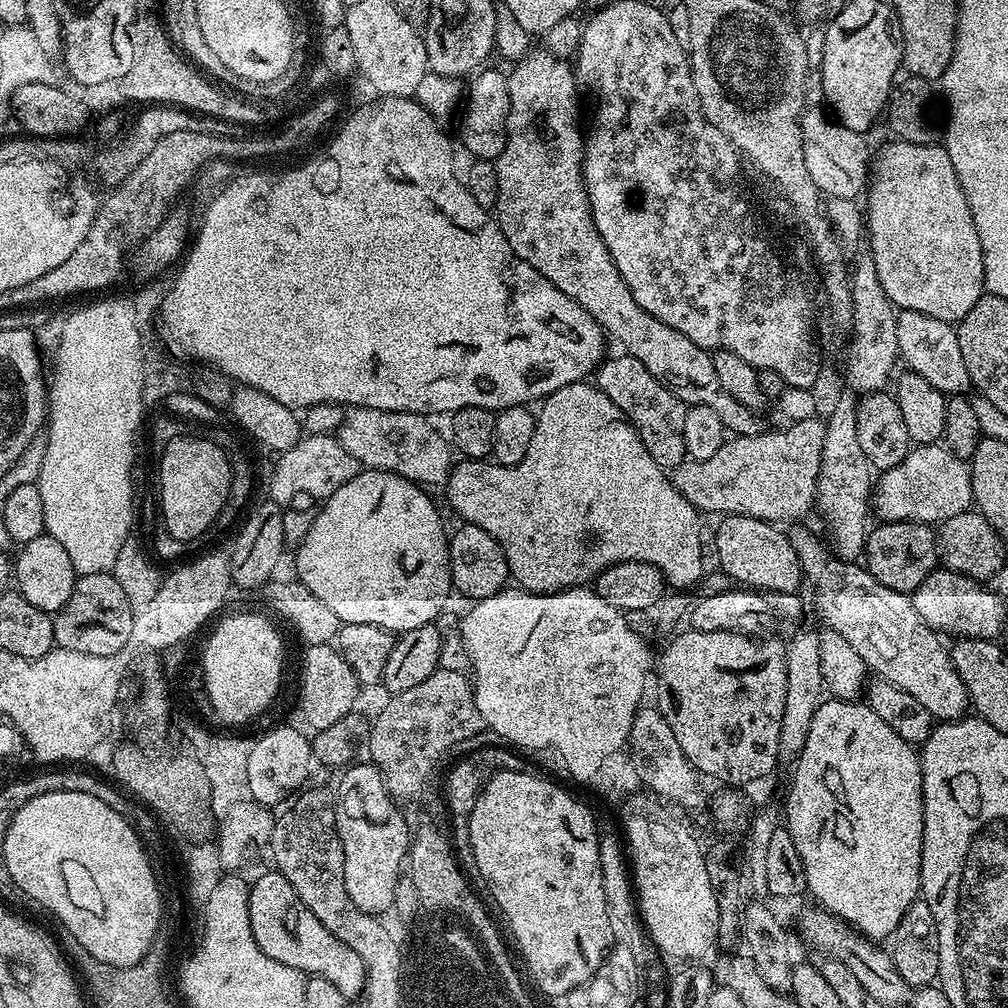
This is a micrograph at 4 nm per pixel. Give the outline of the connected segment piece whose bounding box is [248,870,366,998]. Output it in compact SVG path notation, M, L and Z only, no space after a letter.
M269 870L269 872L262 873L256 881L251 881L248 889L248 909L250 910L250 930L262 954L274 958L274 962L282 962L282 966L294 966L294 970L305 973L309 977L321 976L334 982L334 986L342 990L345 998L359 997L363 993L366 970L362 958L358 958L358 954L354 954L350 946L334 938L334 934L330 934L330 930L326 930L326 926L322 926L322 922L318 922L318 918L314 918L314 914L306 910L306 906L302 906L302 898L294 894L294 886L286 882L281 872Z

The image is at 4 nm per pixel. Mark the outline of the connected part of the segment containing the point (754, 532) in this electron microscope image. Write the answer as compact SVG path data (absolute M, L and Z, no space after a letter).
M728 514L721 520L724 521L716 528L716 560L730 579L761 594L801 591L804 571L800 568L794 546L790 546L787 531L779 532L775 523L753 516Z

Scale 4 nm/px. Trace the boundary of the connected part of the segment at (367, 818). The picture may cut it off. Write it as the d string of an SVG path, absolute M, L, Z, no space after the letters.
M371 762L353 763L343 769L340 785L334 788L336 825L342 842L346 866L346 894L354 898L354 906L363 912L384 908L392 900L392 884L396 884L396 864L404 852L404 824L392 808L392 793L388 791L379 768Z

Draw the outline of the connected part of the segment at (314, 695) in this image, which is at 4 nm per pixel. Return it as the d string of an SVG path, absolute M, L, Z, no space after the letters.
M310 644L303 649L304 652L304 669L300 672L300 712L304 715L306 723L312 727L313 733L326 730L338 722L338 718L348 716L356 707L356 699L360 696L362 685L360 679L350 670L350 662L342 658L340 649L332 644Z

